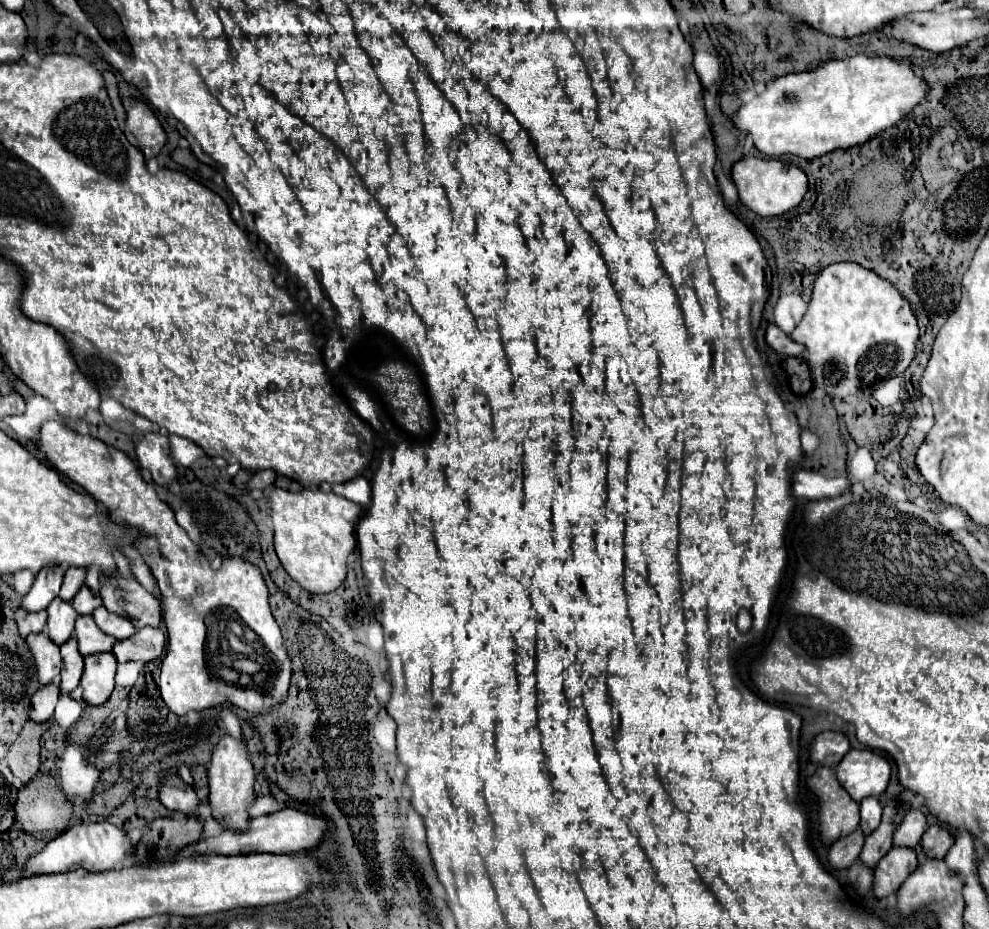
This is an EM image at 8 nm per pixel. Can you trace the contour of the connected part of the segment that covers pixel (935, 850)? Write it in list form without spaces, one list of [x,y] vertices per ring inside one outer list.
[[[935,824],[923,832],[921,848],[929,858],[943,858],[951,846],[953,846],[953,836],[943,826]]]

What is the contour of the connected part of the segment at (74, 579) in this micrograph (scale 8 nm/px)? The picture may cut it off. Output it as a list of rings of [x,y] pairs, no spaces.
[[[79,566],[67,568],[65,578],[63,578],[63,586],[61,586],[61,592],[59,592],[61,600],[69,602],[69,600],[77,594],[77,590],[79,590],[79,588],[83,586],[83,582],[85,582],[85,574],[87,574],[85,568],[79,568]]]

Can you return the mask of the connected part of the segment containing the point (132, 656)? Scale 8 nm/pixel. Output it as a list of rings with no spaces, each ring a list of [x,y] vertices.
[[[141,628],[131,638],[117,640],[113,646],[113,656],[117,662],[151,662],[163,654],[165,634],[159,628]]]

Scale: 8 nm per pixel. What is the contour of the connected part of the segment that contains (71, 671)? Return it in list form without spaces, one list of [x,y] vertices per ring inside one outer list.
[[[69,638],[67,642],[63,642],[61,658],[63,658],[61,692],[71,692],[73,688],[79,686],[79,678],[83,674],[83,656],[77,650],[75,638]]]

